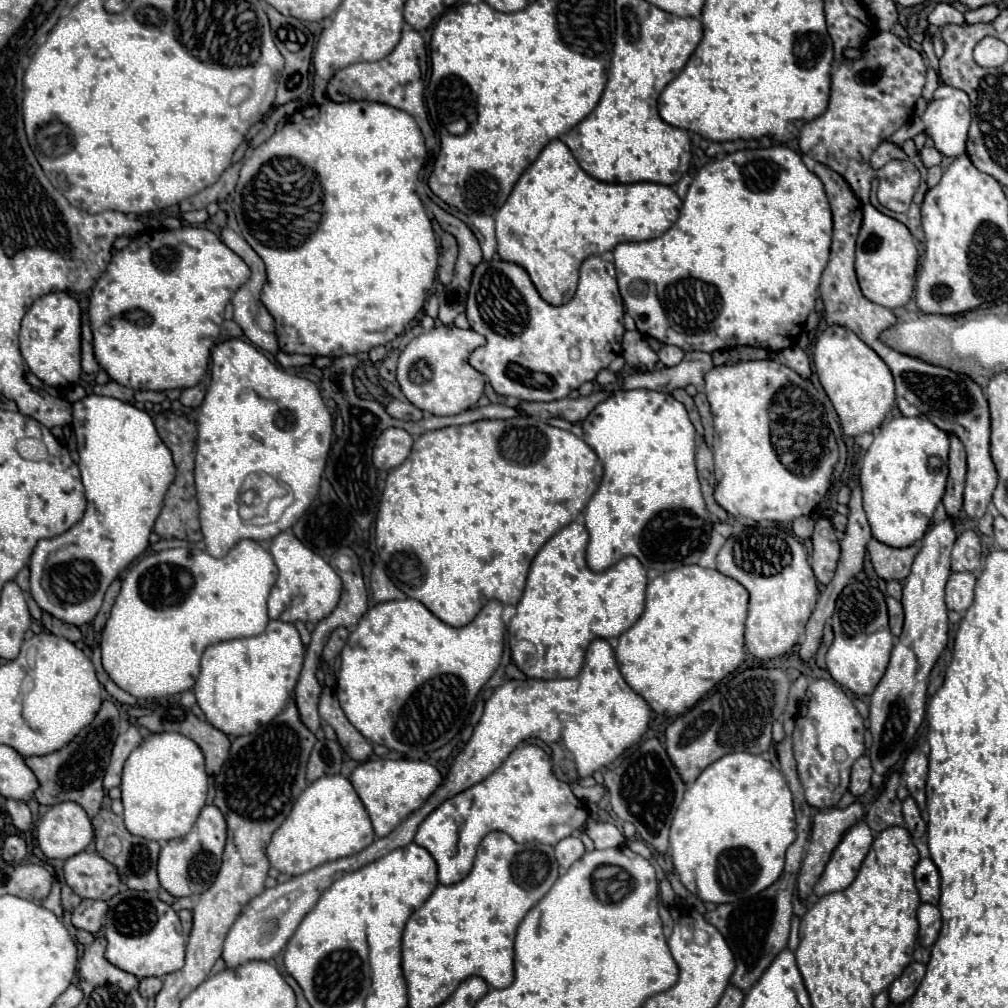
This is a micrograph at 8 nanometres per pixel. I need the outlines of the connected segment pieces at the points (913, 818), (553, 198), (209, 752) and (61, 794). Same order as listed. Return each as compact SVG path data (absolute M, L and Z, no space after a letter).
M907 796L907 798L903 800L903 818L905 818L905 826L907 826L909 834L911 834L915 840L921 838L921 836L925 836L925 832L927 832L925 820L923 820L923 816L921 816L921 812L919 812L917 802L915 802L911 796Z
M551 140L539 158L523 172L517 180L507 202L501 206L495 224L497 224L497 252L503 260L523 266L541 298L553 306L567 304L577 290L579 266L591 254L605 254L617 244L631 240L651 240L665 234L679 216L681 200L671 186L655 182L637 182L637 184L607 184L591 178L581 170L571 150L561 140Z
M193 712L185 714L185 720L179 724L179 732L185 734L187 738L195 740L199 748L205 754L205 764L207 764L207 774L215 776L219 774L223 762L227 760L229 754L229 736L211 726L205 720L199 720Z
M103 700L101 710L93 718L93 722L85 726L67 746L63 746L55 754L25 758L27 766L35 772L41 784L41 788L35 792L37 802L45 806L53 806L71 800L81 804L85 812L93 818L103 802L103 774L109 764L111 748L117 734L119 734L119 710L111 700Z

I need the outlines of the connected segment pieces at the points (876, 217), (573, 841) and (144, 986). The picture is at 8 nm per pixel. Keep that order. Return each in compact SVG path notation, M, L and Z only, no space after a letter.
M865 204L863 224L857 238L857 258L855 258L855 270L857 270L861 292L871 302L891 310L905 306L913 296L917 260L919 260L919 252L915 248L915 240L909 228L899 220L879 212L871 204Z
M569 836L563 838L557 846L555 846L555 856L561 868L569 868L575 860L579 860L585 854L585 846L579 840L579 836Z
M143 978L139 982L139 994L145 998L155 998L157 992L161 990L161 986L163 986L161 978Z

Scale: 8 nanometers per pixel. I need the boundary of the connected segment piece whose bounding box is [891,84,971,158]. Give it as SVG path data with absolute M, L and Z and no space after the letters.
M941 84L935 94L933 94L933 100L929 102L927 110L923 116L919 118L913 118L909 120L905 126L901 126L893 136L891 136L891 142L895 142L897 146L903 146L905 140L909 138L915 138L919 132L927 132L937 150L945 156L961 156L965 154L965 142L967 142L967 130L969 130L969 122L971 122L971 114L969 114L969 96L963 92L963 90L957 90L953 86L947 86L947 84Z

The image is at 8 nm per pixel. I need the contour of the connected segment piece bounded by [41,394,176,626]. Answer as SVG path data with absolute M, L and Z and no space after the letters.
M91 394L73 403L72 409L79 454L77 464L85 486L87 510L79 524L75 524L65 534L61 534L61 536L73 536L69 544L74 542L79 546L67 544L61 550L47 556L41 586L57 608L57 612L51 612L53 616L73 626L83 626L89 624L99 612L103 594L109 588L109 584L147 548L149 534L153 530L155 518L163 508L163 496L175 478L176 467L169 448L159 438L155 424L145 410L139 410L137 406L121 402L117 398L97 396L97 394Z

